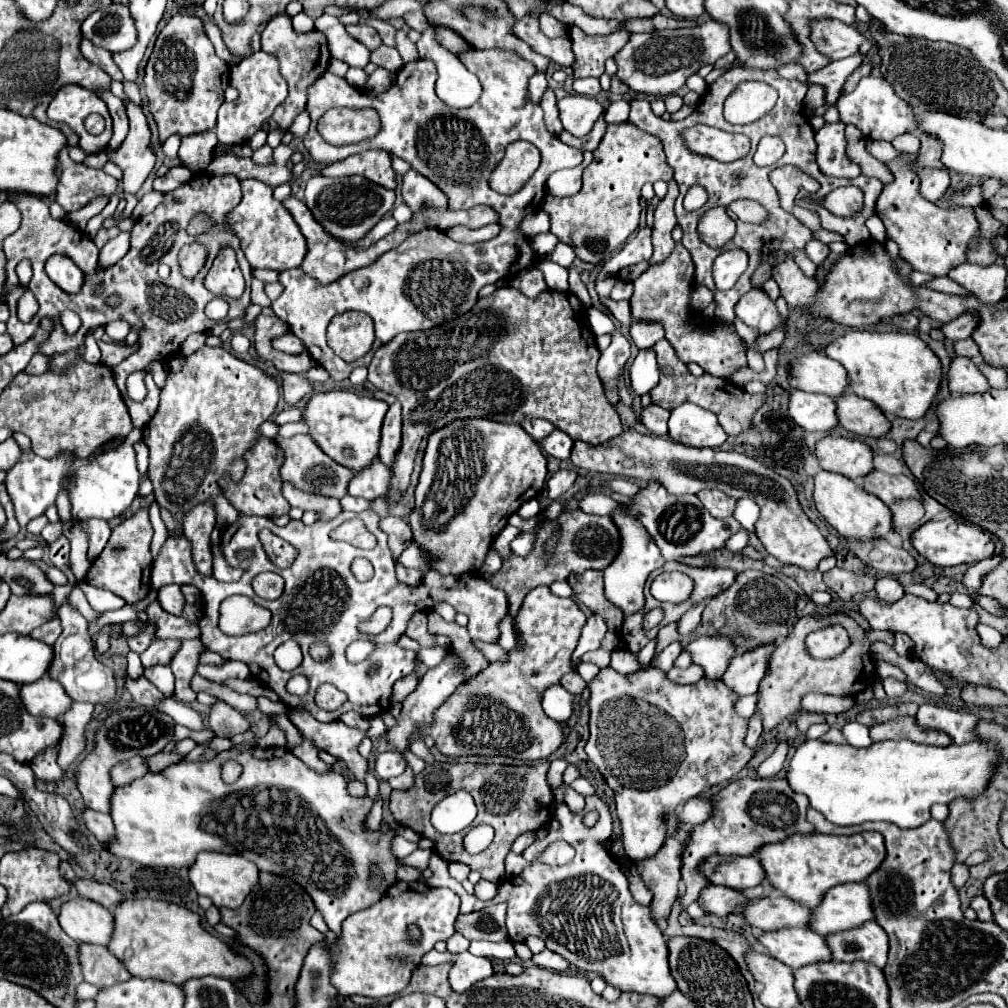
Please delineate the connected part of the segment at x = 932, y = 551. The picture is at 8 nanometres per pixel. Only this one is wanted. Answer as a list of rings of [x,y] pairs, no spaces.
[[[953,517],[947,519],[933,519],[927,521],[925,525],[917,527],[911,533],[911,545],[917,549],[919,555],[923,555],[927,561],[931,561],[935,567],[947,567],[947,565],[961,565],[961,563],[977,563],[981,559],[987,559],[993,555],[993,541],[991,541],[991,533],[971,525],[971,523],[959,523]]]

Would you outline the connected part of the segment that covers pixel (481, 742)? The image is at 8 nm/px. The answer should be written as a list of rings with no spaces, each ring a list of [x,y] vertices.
[[[547,585],[535,587],[523,601],[523,607],[519,611],[517,621],[517,635],[523,643],[523,649],[509,651],[509,661],[503,663],[491,663],[487,671],[481,671],[475,679],[462,683],[453,695],[435,711],[435,723],[427,731],[437,743],[437,749],[447,757],[493,757],[493,755],[505,755],[513,759],[523,761],[537,761],[549,757],[563,741],[561,725],[553,719],[549,719],[541,709],[541,695],[543,691],[559,683],[559,679],[571,671],[571,653],[577,647],[581,627],[585,623],[585,613],[579,609],[579,605],[573,599],[561,599],[551,593]]]

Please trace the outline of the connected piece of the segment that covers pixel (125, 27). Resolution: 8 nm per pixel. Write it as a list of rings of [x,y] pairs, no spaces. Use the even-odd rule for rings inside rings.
[[[111,3],[105,9],[93,11],[81,25],[81,33],[95,45],[107,51],[131,49],[137,41],[137,27],[129,13],[129,7]]]

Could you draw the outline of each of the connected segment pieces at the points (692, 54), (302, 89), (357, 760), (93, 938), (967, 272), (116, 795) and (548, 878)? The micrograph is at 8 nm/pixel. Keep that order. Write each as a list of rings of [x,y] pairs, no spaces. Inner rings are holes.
[[[707,21],[695,29],[673,29],[655,33],[633,33],[629,43],[615,55],[617,77],[631,91],[649,97],[667,97],[677,93],[687,77],[695,75],[701,65],[715,63],[731,49],[729,27],[719,21]]]
[[[281,13],[275,15],[263,29],[261,33],[261,49],[267,53],[273,53],[279,59],[279,67],[283,77],[289,83],[289,97],[281,103],[281,107],[275,111],[275,123],[279,125],[279,129],[287,131],[293,123],[293,119],[305,109],[307,105],[307,91],[313,85],[313,81],[327,69],[323,67],[323,35],[311,31],[307,35],[295,35],[293,27],[291,27],[291,17]]]
[[[291,711],[289,717],[291,717],[291,721],[295,723],[295,727],[297,727],[307,739],[311,739],[311,741],[315,743],[317,749],[325,749],[327,753],[335,755],[335,759],[343,761],[343,763],[349,767],[349,771],[353,771],[353,777],[355,777],[357,781],[363,781],[363,783],[365,783],[365,777],[367,777],[369,767],[367,767],[367,759],[363,759],[363,757],[357,753],[357,745],[361,743],[363,737],[378,737],[387,731],[381,717],[371,717],[371,719],[369,719],[369,731],[361,731],[361,729],[357,729],[357,727],[349,727],[349,725],[345,725],[343,721],[321,723],[321,721],[317,721],[315,717],[311,717],[307,711]]]
[[[77,897],[61,905],[59,925],[79,943],[107,945],[113,933],[113,913],[95,901]]]
[[[963,263],[949,271],[949,279],[969,289],[981,303],[999,303],[1005,297],[1005,267],[993,264],[989,267]]]
[[[251,747],[251,749],[231,749],[231,751],[225,751],[225,753],[219,753],[215,759],[211,761],[181,761],[177,765],[169,765],[167,769],[159,771],[159,773],[147,773],[143,775],[141,779],[135,779],[123,787],[115,787],[113,795],[111,795],[111,819],[113,819],[113,825],[115,825],[115,837],[111,839],[111,843],[107,841],[105,847],[107,851],[117,857],[117,859],[129,859],[129,861],[137,861],[141,865],[147,865],[147,867],[189,867],[193,861],[195,861],[195,855],[199,851],[221,851],[221,853],[239,853],[243,857],[247,857],[249,861],[253,861],[259,871],[269,871],[269,873],[277,873],[277,875],[285,875],[285,877],[291,877],[295,879],[301,887],[305,887],[305,891],[313,897],[315,901],[315,907],[321,911],[329,931],[333,931],[337,937],[341,935],[341,923],[345,917],[349,917],[349,913],[355,913],[355,911],[361,911],[363,907],[369,907],[371,903],[375,903],[383,891],[395,883],[395,869],[397,869],[397,859],[391,855],[389,851],[389,841],[391,841],[391,835],[389,833],[383,833],[387,829],[387,825],[381,823],[381,831],[377,833],[367,833],[365,831],[365,819],[371,811],[371,805],[373,801],[369,797],[351,797],[347,795],[347,781],[343,775],[335,773],[335,771],[327,771],[327,773],[317,773],[313,771],[311,767],[307,767],[301,759],[297,759],[289,749],[281,749],[281,747],[275,747],[275,749],[259,749],[259,747]],[[223,761],[237,761],[241,767],[243,767],[243,773],[241,777],[227,785],[223,783],[221,779],[221,767],[223,767]],[[371,863],[377,863],[383,871],[383,887],[381,891],[371,891],[367,887],[367,877],[369,877],[369,865]]]
[[[591,795],[585,799],[585,807],[583,811],[579,813],[573,813],[565,803],[557,801],[555,803],[555,813],[553,813],[553,819],[559,821],[559,829],[551,829],[547,833],[545,839],[541,841],[535,841],[533,845],[529,845],[525,851],[523,851],[523,859],[525,861],[535,861],[537,855],[551,843],[551,841],[567,841],[573,849],[575,849],[575,857],[571,863],[567,865],[559,865],[559,867],[547,867],[547,865],[541,865],[541,863],[533,863],[529,867],[525,867],[519,875],[511,877],[511,879],[505,879],[501,881],[499,885],[499,891],[497,895],[491,899],[491,901],[479,901],[475,895],[467,895],[467,891],[461,887],[459,881],[455,881],[453,877],[449,877],[447,873],[447,861],[439,859],[439,855],[431,855],[431,863],[429,863],[429,869],[433,871],[433,877],[427,879],[427,883],[431,887],[449,887],[453,889],[459,899],[461,899],[461,913],[471,913],[471,911],[479,911],[487,905],[493,905],[493,903],[501,903],[505,901],[507,903],[507,921],[505,921],[505,927],[507,927],[507,935],[509,939],[515,943],[515,941],[525,941],[529,935],[539,935],[543,941],[545,941],[545,947],[557,955],[561,955],[563,959],[567,959],[575,969],[579,969],[581,973],[595,973],[599,975],[607,985],[611,987],[617,987],[621,993],[641,993],[641,995],[655,995],[655,997],[665,997],[669,995],[671,991],[675,991],[675,981],[671,979],[671,973],[669,973],[669,963],[667,963],[667,945],[663,941],[663,933],[661,929],[657,927],[657,923],[651,919],[651,913],[649,913],[649,907],[643,907],[639,905],[633,897],[631,897],[631,891],[629,891],[629,885],[627,885],[627,877],[623,875],[623,871],[619,869],[619,863],[617,859],[613,859],[613,855],[599,845],[599,841],[609,838],[613,833],[613,817],[609,813],[609,807],[597,797],[597,795]],[[587,811],[599,811],[599,823],[593,827],[593,829],[587,829],[583,825],[583,815]],[[605,903],[619,903],[621,905],[621,925],[623,925],[623,933],[625,933],[625,939],[629,943],[629,957],[625,955],[627,961],[617,961],[617,929],[615,925],[619,923],[613,923],[609,921],[609,915],[605,915]]]

